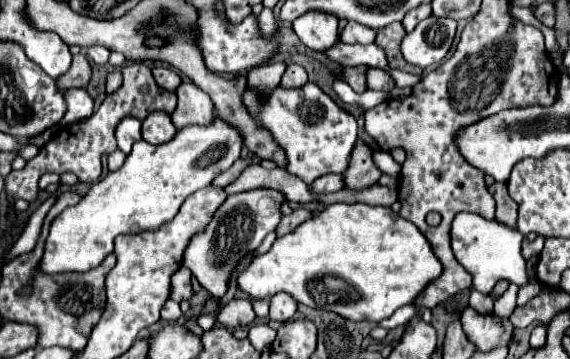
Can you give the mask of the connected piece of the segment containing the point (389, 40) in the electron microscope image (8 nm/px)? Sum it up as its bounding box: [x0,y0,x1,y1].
[376,22,422,76]

